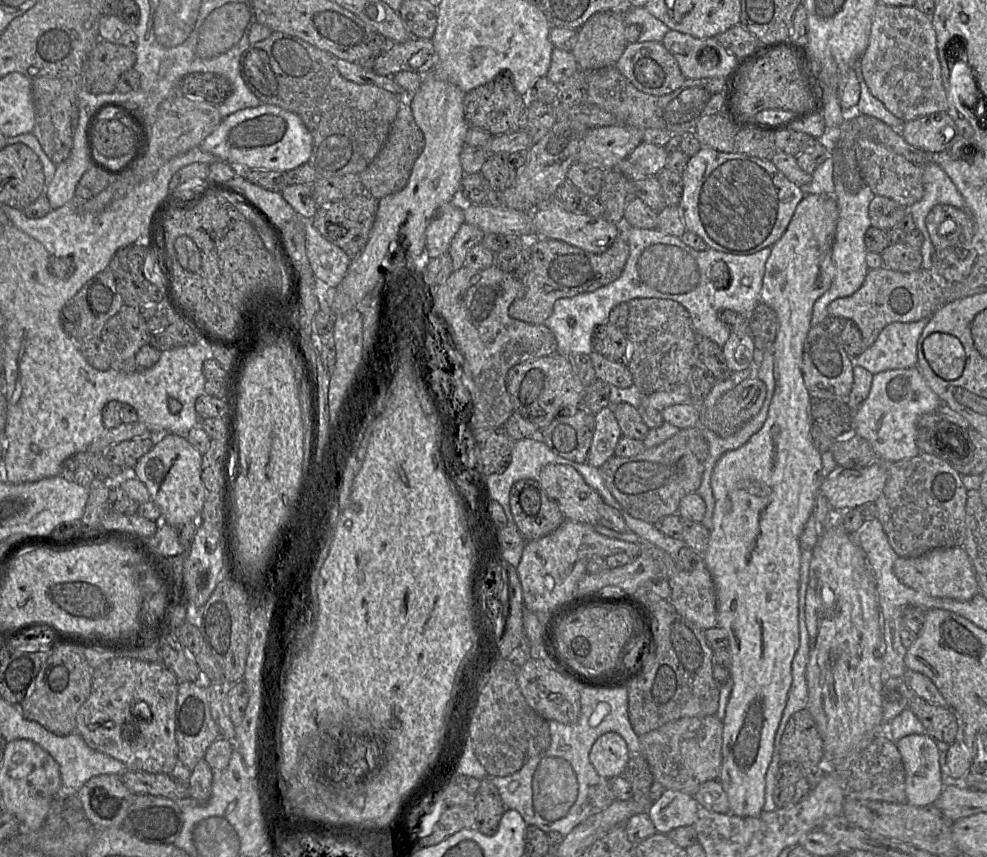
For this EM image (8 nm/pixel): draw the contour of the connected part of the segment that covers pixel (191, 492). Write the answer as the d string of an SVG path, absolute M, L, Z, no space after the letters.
M163 433L156 436L152 449L139 459L131 474L148 489L151 500L162 512L162 522L176 527L198 521L207 490L202 482L203 455L186 439L185 434Z

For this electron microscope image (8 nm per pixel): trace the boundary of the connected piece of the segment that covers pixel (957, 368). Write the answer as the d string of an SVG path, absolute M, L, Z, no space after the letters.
M934 332L925 339L923 351L929 365L941 378L955 380L962 375L966 354L957 337Z

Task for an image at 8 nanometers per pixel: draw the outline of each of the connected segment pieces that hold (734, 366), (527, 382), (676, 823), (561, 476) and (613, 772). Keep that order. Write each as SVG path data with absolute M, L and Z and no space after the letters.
M730 333L722 347L722 352L732 374L749 367L753 360L754 350L754 342L749 333Z
M556 352L510 368L506 389L514 412L542 430L558 417L573 415L580 409L586 386L576 374L570 358Z
M666 789L662 796L652 803L648 815L656 832L668 834L671 830L694 825L699 804L694 796Z
M548 464L540 471L538 481L566 520L589 525L599 523L602 498L573 467Z
M615 732L601 735L592 745L589 760L603 780L623 775L630 758L625 740Z

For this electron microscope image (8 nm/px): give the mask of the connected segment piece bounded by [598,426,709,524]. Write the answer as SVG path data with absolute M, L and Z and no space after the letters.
M701 426L680 429L655 447L630 457L613 455L598 468L608 491L630 516L654 524L664 516L677 514L680 500L697 491L709 454L702 429Z

